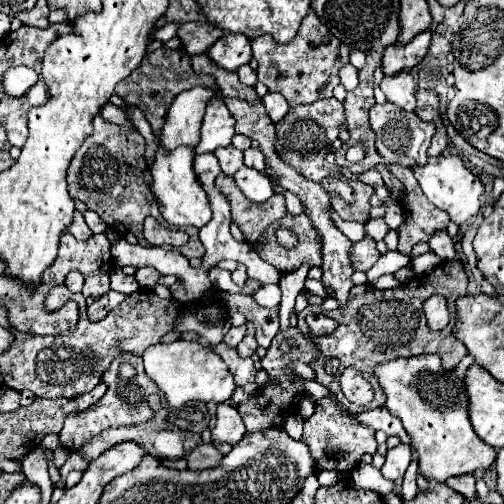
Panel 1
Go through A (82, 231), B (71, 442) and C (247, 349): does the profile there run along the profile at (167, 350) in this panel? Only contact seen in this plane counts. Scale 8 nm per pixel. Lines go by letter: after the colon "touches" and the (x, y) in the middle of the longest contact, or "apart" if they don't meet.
A: apart
B: touches (146, 373)
C: apart

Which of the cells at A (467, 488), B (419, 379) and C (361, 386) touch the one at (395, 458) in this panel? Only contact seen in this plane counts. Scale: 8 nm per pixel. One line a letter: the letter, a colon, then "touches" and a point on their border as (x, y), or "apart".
A: apart
B: touches (413, 451)
C: apart

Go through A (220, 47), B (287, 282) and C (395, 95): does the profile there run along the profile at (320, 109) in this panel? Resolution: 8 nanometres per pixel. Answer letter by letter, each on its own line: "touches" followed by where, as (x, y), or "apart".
A: apart
B: apart
C: apart

